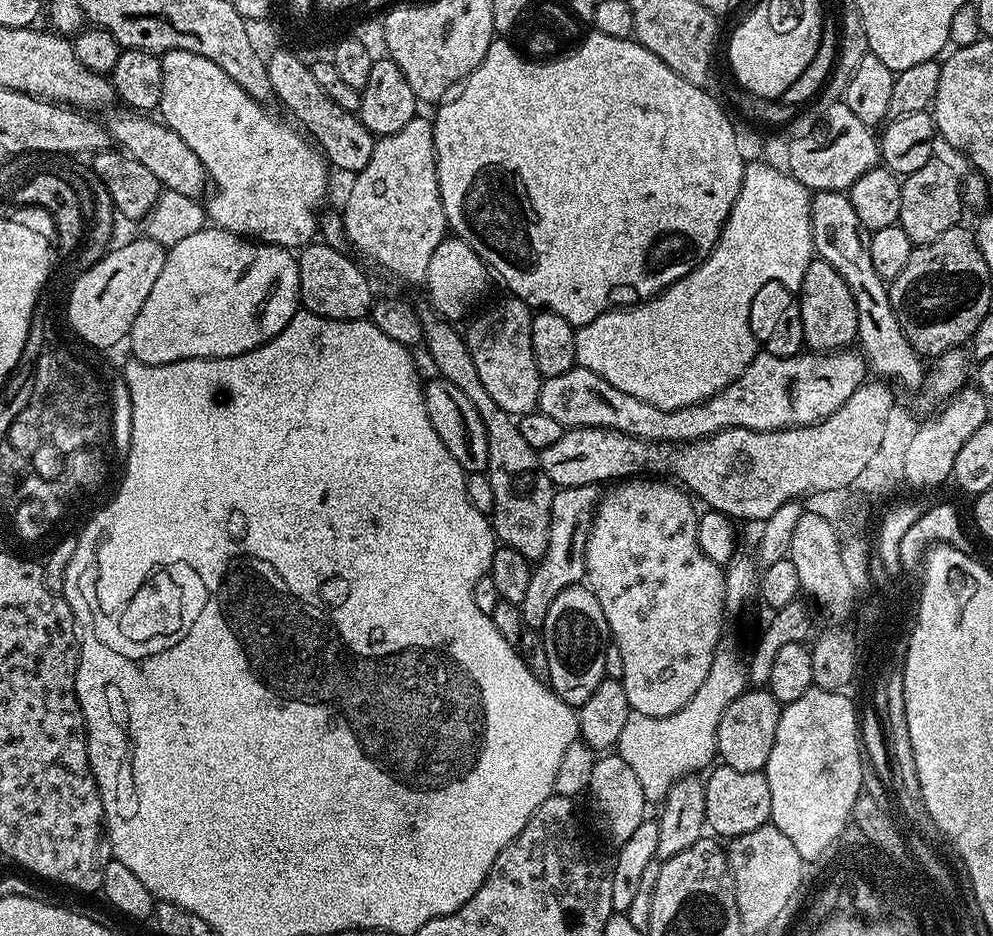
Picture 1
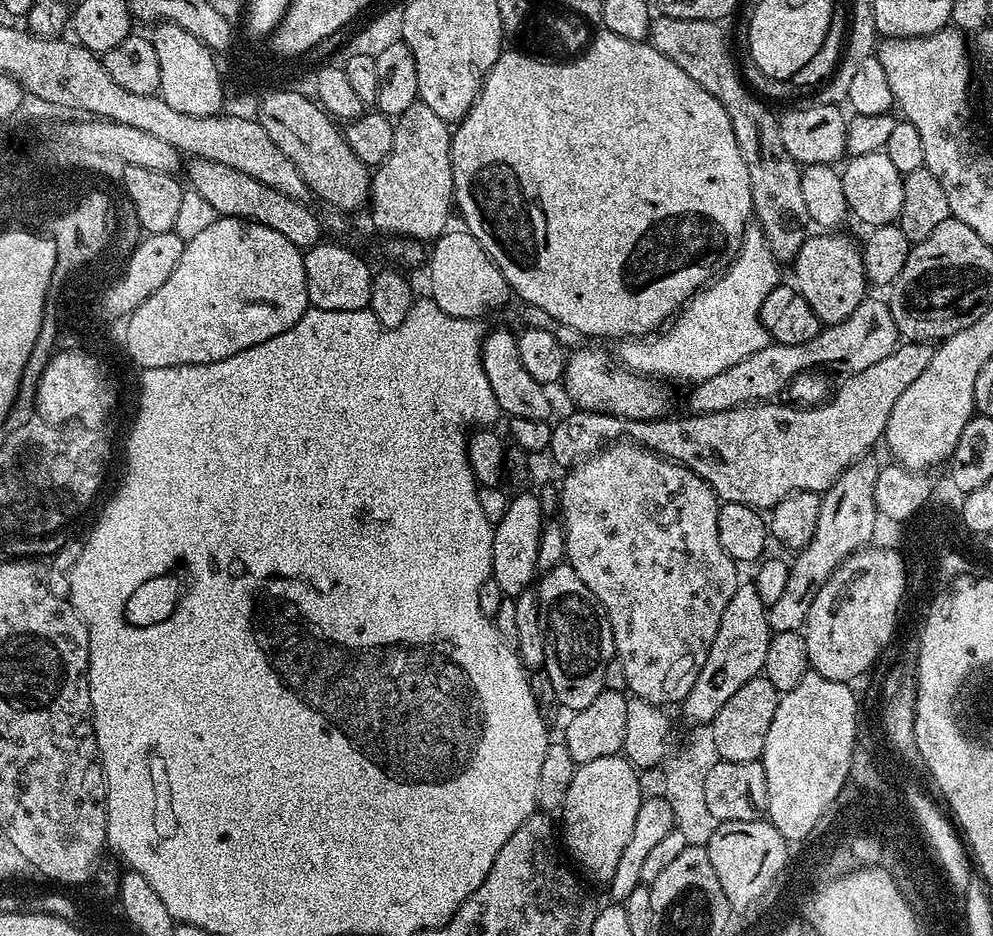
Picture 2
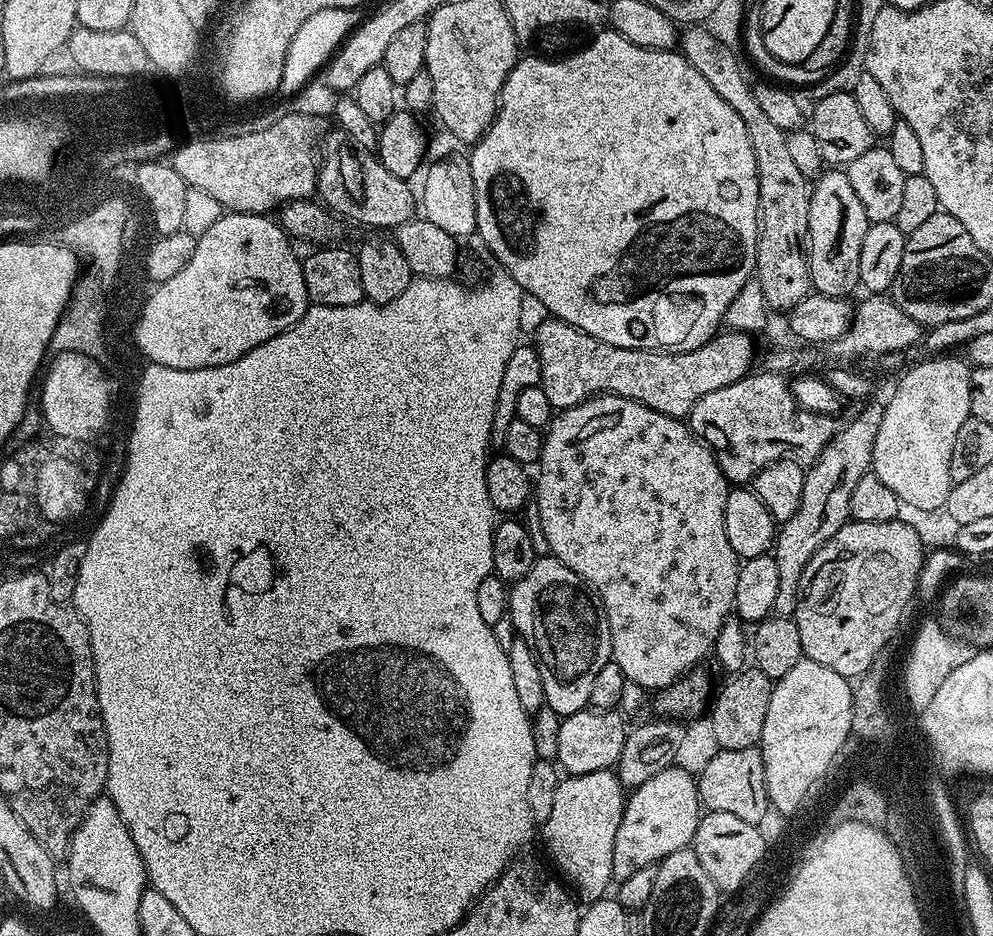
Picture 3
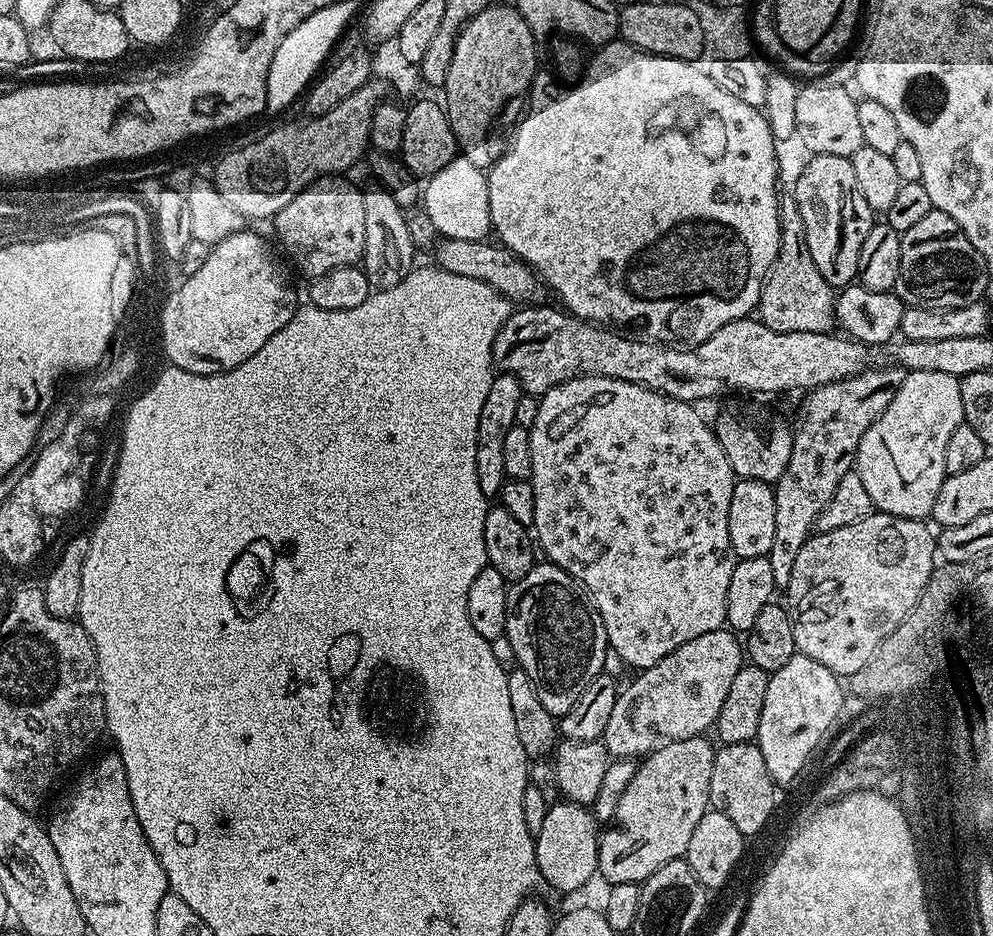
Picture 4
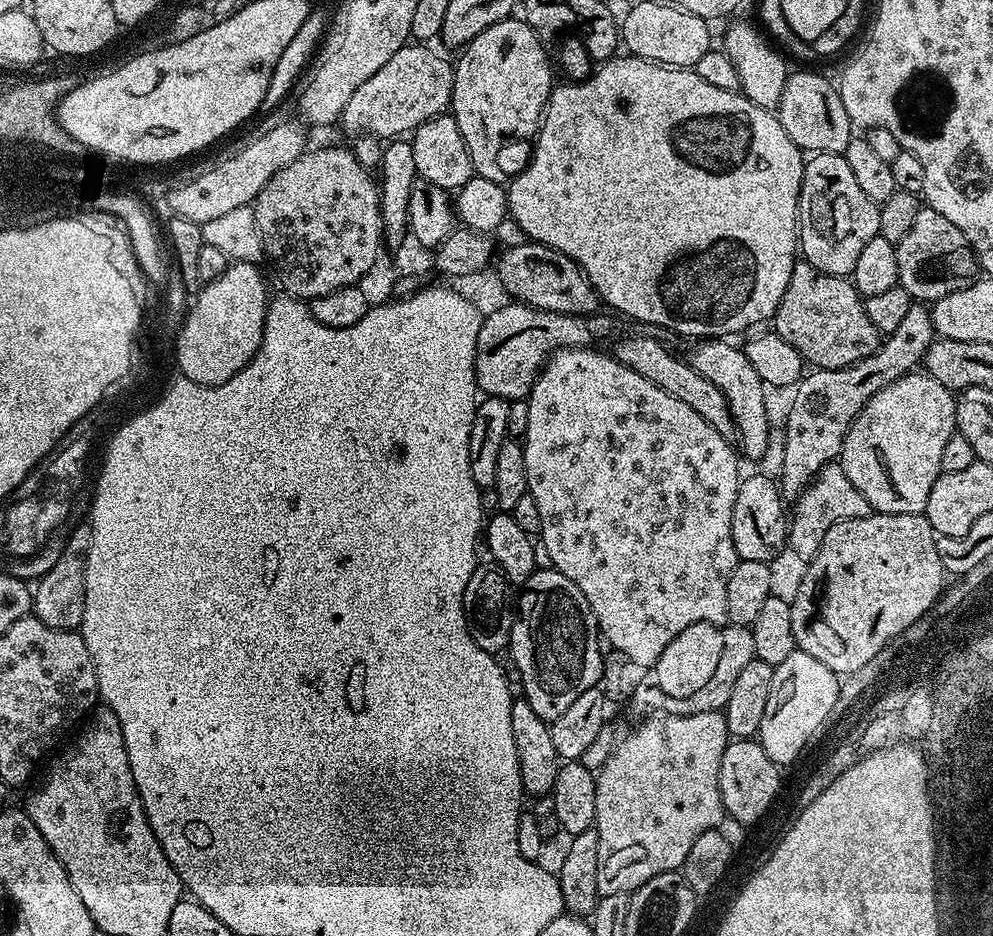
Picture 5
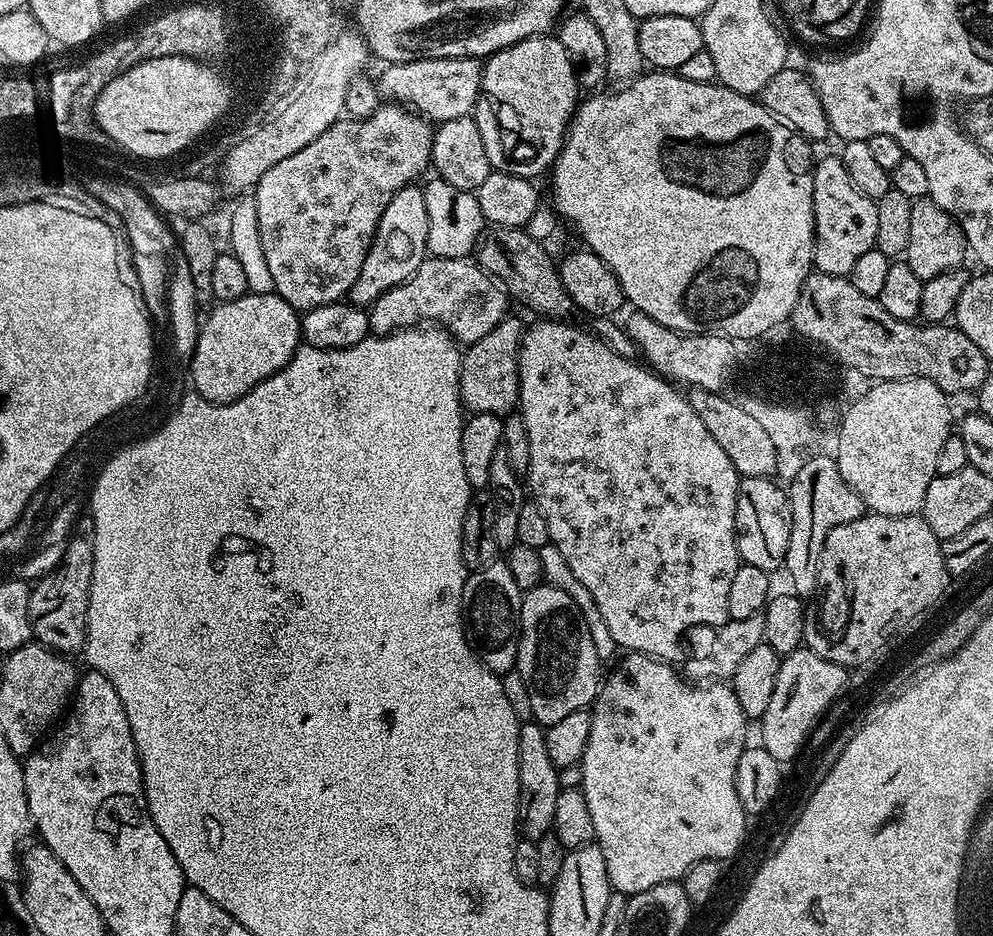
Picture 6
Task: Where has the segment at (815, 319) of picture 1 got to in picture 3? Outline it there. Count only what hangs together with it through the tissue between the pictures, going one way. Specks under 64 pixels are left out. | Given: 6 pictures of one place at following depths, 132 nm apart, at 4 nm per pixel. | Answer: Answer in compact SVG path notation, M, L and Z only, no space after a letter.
M821 171L811 185L810 214L808 215L808 269L812 288L827 296L847 297L857 291L860 283L858 258L862 258L862 238L866 238L868 219L858 194L850 187L847 171Z

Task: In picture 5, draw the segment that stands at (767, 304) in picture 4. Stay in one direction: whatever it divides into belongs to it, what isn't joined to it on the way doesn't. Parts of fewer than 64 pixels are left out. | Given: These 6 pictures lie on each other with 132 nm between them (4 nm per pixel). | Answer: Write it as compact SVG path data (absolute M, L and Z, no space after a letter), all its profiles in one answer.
M797 262L790 274L786 294L782 294L782 302L774 317L774 331L786 342L790 342L790 346L794 346L794 350L798 350L798 354L813 369L845 368L865 360L867 356L873 356L882 343L882 333L874 326L874 322L870 322L870 314L866 314L864 309L864 300L851 279L819 272L807 262Z

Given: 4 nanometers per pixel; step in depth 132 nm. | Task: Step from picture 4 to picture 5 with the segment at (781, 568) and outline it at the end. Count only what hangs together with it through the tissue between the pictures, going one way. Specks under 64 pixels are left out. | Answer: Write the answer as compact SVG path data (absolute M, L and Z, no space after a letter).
M913 302L902 317L898 330L883 337L880 349L865 360L845 368L817 368L809 371L795 385L795 396L788 421L782 427L785 457L778 477L781 497L788 502L799 501L803 491L819 472L839 457L848 428L878 390L908 375L923 361L933 340L937 339L929 305Z

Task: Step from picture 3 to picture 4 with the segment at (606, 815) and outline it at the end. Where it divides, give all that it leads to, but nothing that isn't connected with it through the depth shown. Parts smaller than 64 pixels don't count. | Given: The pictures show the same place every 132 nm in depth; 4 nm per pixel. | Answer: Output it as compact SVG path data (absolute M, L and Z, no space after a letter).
M560 800L552 804L542 822L542 830L535 835L535 861L541 879L560 892L574 892L586 885L599 871L600 826L591 809L572 801Z

